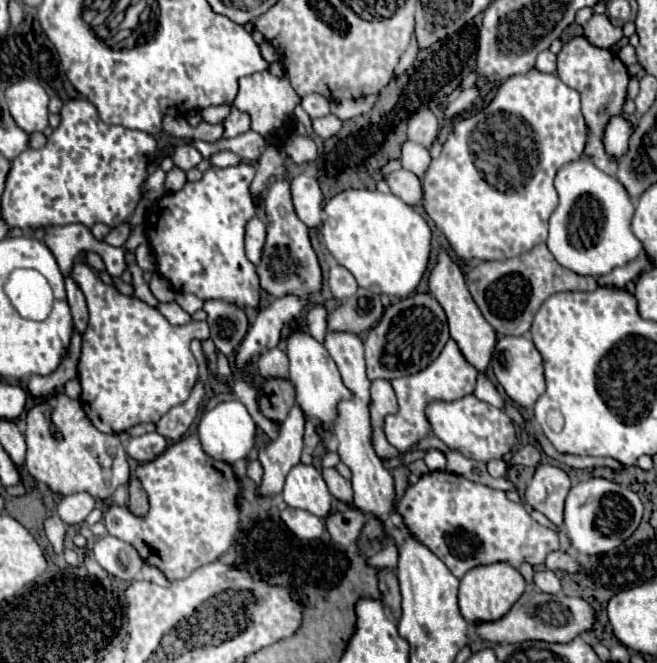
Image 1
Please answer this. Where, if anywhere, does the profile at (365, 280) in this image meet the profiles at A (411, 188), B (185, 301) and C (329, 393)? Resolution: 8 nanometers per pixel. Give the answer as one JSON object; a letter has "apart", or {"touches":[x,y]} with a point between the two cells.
{"A":{"touches":[401,200]},"B":"apart","C":"apart"}

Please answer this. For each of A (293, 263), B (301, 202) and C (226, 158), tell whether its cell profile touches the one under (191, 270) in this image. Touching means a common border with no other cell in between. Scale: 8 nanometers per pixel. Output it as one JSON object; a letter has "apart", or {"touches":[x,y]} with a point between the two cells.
{"A":{"touches":[257,279]},"B":"apart","C":{"touches":[226,166]}}

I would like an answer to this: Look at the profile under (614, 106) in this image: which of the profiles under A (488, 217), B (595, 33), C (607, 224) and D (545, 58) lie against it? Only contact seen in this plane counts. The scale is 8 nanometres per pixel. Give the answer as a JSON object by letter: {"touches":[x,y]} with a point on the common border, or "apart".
{"A":{"touches":[579,97]},"B":{"touches":[594,44]},"C":{"touches":[600,169]},"D":{"touches":[557,63]}}

